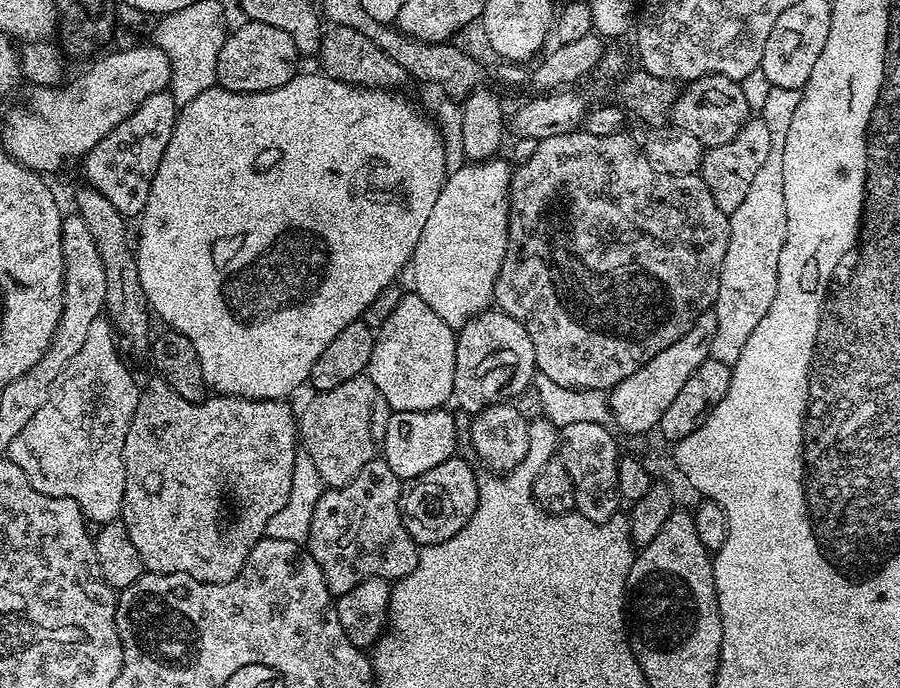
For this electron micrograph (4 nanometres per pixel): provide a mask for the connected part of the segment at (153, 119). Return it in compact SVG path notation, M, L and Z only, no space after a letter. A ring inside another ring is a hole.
M171 92L150 94L130 118L118 122L118 126L114 126L114 130L110 130L110 134L102 137L83 157L87 183L105 195L125 218L136 218L143 213L150 198L154 174L158 174L166 146L170 146L177 115L178 107Z

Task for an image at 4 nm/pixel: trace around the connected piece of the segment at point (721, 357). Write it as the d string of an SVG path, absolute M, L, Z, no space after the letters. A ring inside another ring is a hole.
M772 88L766 104L758 111L759 119L764 120L770 129L770 154L750 185L746 202L742 202L738 210L728 217L730 242L726 246L726 258L718 278L718 298L714 305L718 330L714 334L711 359L718 362L736 363L750 334L754 334L766 310L770 310L770 302L774 302L774 294L778 290L778 254L782 254L782 242L786 238L782 150L786 146L786 133L790 130L794 110L798 110L800 93L799 88Z

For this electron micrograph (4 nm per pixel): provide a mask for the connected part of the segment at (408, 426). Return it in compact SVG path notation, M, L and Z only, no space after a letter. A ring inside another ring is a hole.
M447 407L413 412L392 412L382 424L382 458L407 482L415 476L434 470L438 462L446 462L456 451L456 420Z

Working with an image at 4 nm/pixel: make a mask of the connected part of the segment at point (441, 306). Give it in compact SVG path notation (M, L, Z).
M493 158L483 162L465 163L463 168L451 173L445 179L442 190L438 194L438 202L434 202L434 210L430 210L430 218L427 220L426 227L422 229L422 234L418 238L418 246L412 251L410 273L412 272L412 280L416 283L416 288L414 288L415 295L420 296L438 314L438 318L442 318L454 330L463 328L472 317L479 315L480 312L485 311L493 303L496 294L496 279L500 277L504 259L508 257L508 191L512 185L513 169L510 167L510 164L508 168L507 162L500 159Z

